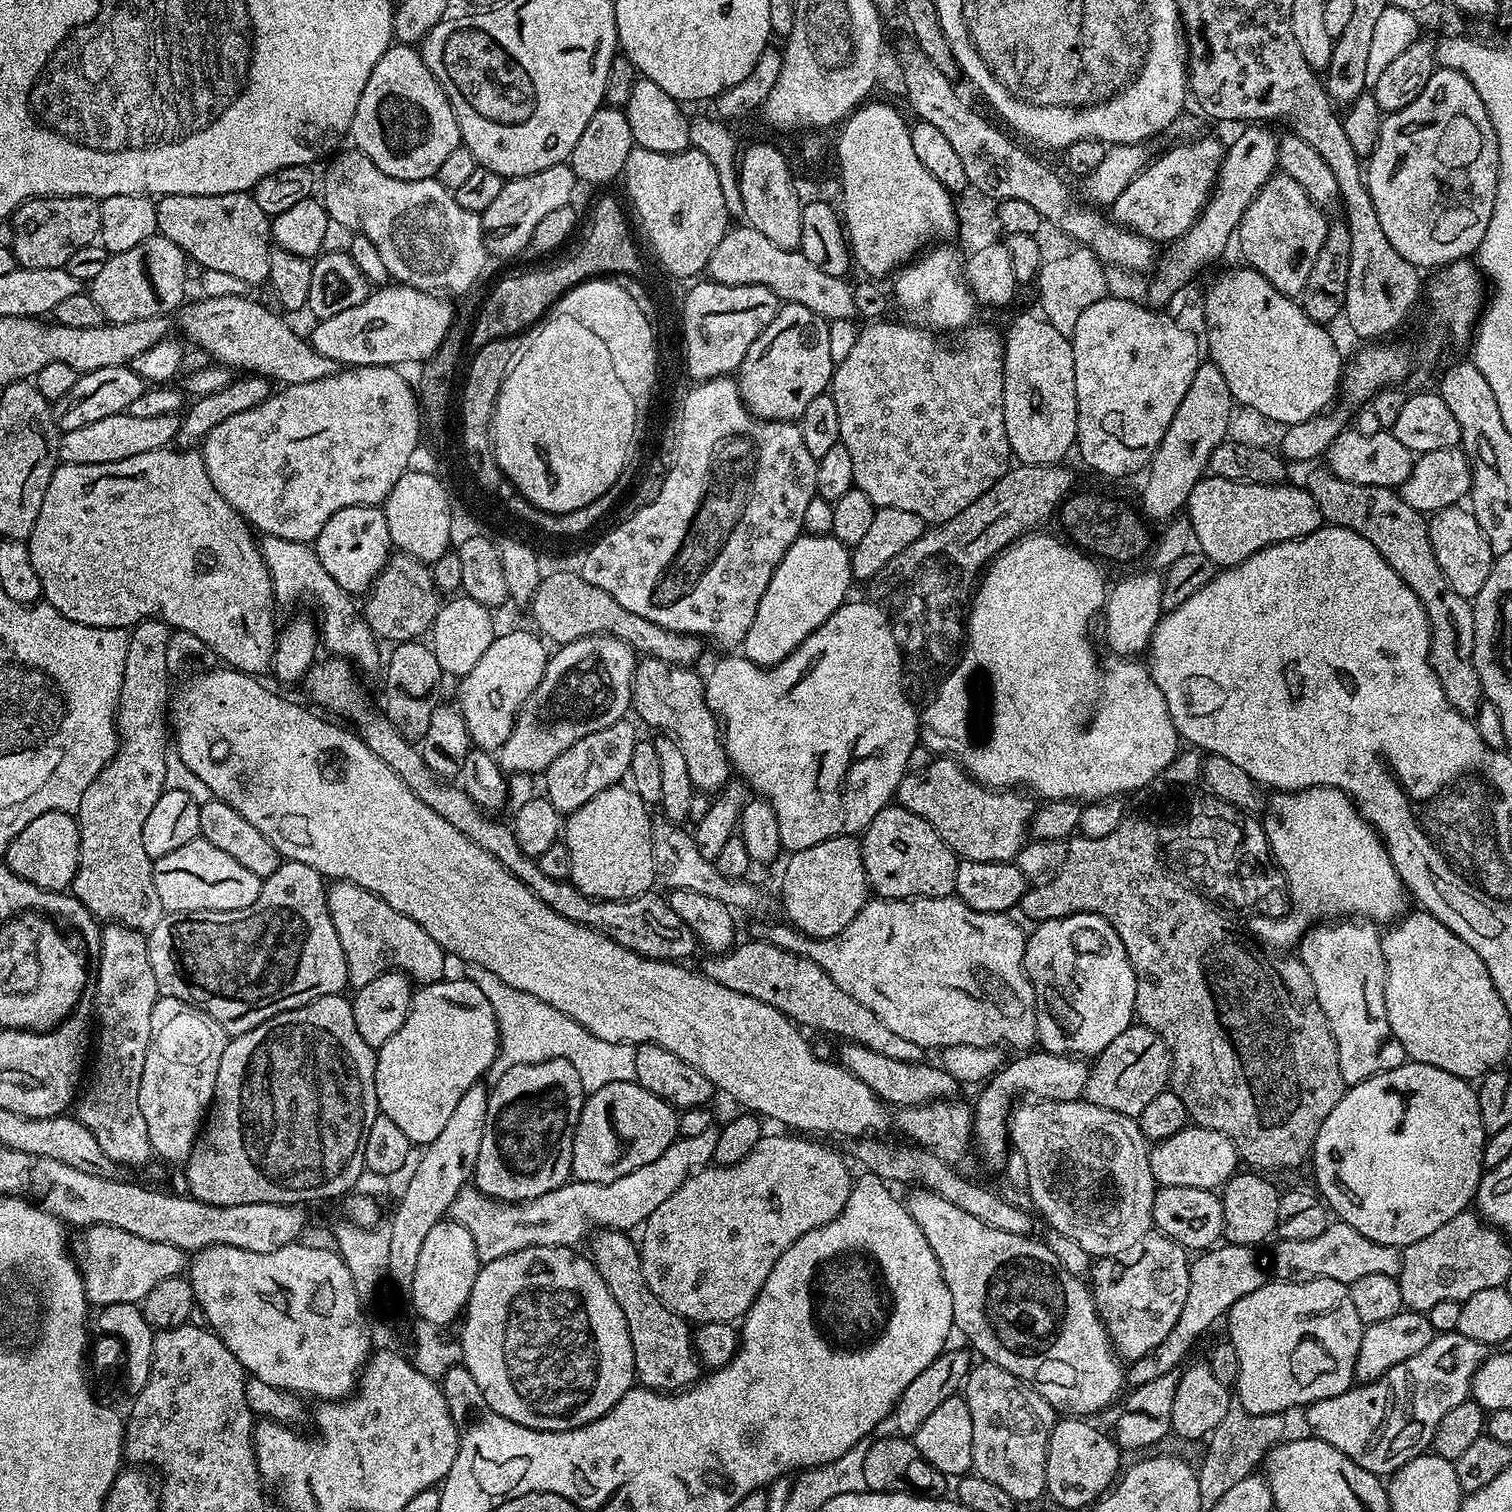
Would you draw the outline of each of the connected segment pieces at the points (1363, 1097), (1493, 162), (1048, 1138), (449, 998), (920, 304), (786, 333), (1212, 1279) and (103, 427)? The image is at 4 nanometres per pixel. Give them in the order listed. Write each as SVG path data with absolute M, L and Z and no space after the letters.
M1405 1062L1345 1091L1318 1130L1310 1164L1316 1167L1319 1195L1343 1223L1374 1242L1403 1250L1446 1226L1475 1201L1476 1188L1486 1171L1485 1139L1477 1089L1469 1081L1446 1074L1438 1066Z
M1437 67L1435 72L1422 87L1414 102L1410 102L1404 109L1387 113L1381 122L1381 130L1378 134L1377 145L1374 146L1372 155L1366 160L1366 183L1368 193L1374 202L1374 210L1378 210L1378 222L1382 226L1382 234L1416 268L1421 270L1439 270L1445 264L1452 264L1456 260L1471 257L1479 248L1482 238L1486 238L1486 226L1490 226L1490 214L1494 214L1494 198L1498 190L1498 174L1500 173L1500 155L1498 154L1498 138L1494 134L1494 126L1490 122L1490 114L1486 114L1486 106L1482 106L1482 98L1478 98L1478 92L1470 82L1458 70Z
M1083 1098L1079 1100L1036 1100L1024 1103L1028 1104L1017 1103L1013 1107L1008 1118L1008 1135L1011 1147L1018 1154L1022 1154L1022 1159L1026 1161L1026 1171L1030 1173L1026 1192L1027 1195L1032 1195L1033 1205L1031 1204L1031 1207L1037 1213L1040 1211L1048 1219L1049 1225L1047 1227L1051 1231L1066 1234L1066 1238L1078 1242L1078 1246L1082 1246L1082 1250L1086 1250L1094 1258L1120 1258L1123 1252L1130 1251L1135 1244L1137 1247L1153 1227L1152 1207L1158 1191L1156 1179L1150 1170L1150 1158L1148 1157L1150 1141L1140 1128L1139 1123L1126 1114L1118 1114L1114 1110L1102 1110L1102 1106L1094 1106Z
M445 978L417 987L412 994L406 1022L402 1022L402 1030L398 1030L398 1034L394 1034L394 1038L390 1038L390 1042L383 1044L376 1052L377 1109L390 1118L390 1122L396 1123L413 1145L426 1146L442 1134L462 1094L487 1077L488 1067L495 1062L499 1049L500 1035L498 1022L494 1018L494 1006L490 1006L486 994L478 990L473 980Z
M932 246L921 251L911 262L895 273L894 304L904 311L903 319L913 326L935 330L937 333L963 330L973 323L978 301L964 278L962 256L948 246Z
M781 303L774 322L754 338L738 369L740 396L760 420L795 421L810 398L828 392L832 383L829 321L806 306Z
M1220 1244L1203 1251L1191 1261L1189 1268L1190 1288L1187 1290L1186 1303L1170 1333L1154 1349L1142 1358L1133 1361L1126 1370L1126 1382L1129 1387L1145 1385L1163 1374L1175 1371L1178 1365L1195 1344L1227 1312L1239 1298L1258 1290L1266 1282L1261 1266L1256 1262L1255 1252L1249 1245Z
M119 412L99 422L90 422L90 426L63 433L60 438L60 460L66 464L122 462L122 458L134 458L134 454L169 447L175 441L179 425L180 416L174 412L158 414L155 418L134 418L129 412Z

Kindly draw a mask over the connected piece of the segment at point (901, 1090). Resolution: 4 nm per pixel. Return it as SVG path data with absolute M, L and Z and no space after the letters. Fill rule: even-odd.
M844 1042L838 1048L838 1060L848 1069L858 1082L866 1082L872 1093L885 1105L896 1104L897 1109L909 1108L915 1104L930 1104L934 1100L946 1100L957 1095L957 1080L942 1066L935 1063L898 1062L898 1058L886 1058L886 1054L878 1054L878 1050L870 1050L870 1046Z

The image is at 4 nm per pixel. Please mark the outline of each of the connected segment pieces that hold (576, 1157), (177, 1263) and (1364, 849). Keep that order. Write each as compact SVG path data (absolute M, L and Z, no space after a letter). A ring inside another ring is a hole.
M635 1080L610 1082L610 1086L602 1086L602 1090L587 1093L580 1123L576 1125L576 1133L572 1139L572 1176L582 1182L614 1182L614 1178L622 1178L622 1174L630 1174L630 1170L638 1170L638 1166L646 1166L646 1162L654 1162L678 1139L678 1112L662 1098L650 1094Z
M90 1224L83 1232L78 1263L89 1305L103 1306L114 1302L140 1304L146 1294L158 1286L158 1282L166 1282L166 1278L174 1278L185 1271L186 1253L182 1248L166 1242L149 1242L147 1238L138 1238L138 1234L118 1230L118 1226Z
M1310 788L1273 797L1270 800L1270 810L1272 808L1277 815L1277 824L1267 829L1271 859L1282 870L1288 869L1288 876L1292 876L1296 892L1294 900L1300 900L1300 904L1308 900L1308 904L1316 908L1317 918L1363 918L1384 926L1405 915L1409 897L1388 848L1345 792L1336 788Z

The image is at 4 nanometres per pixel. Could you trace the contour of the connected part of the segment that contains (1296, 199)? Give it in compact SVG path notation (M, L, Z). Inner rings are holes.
M1273 174L1240 219L1238 244L1240 240L1243 263L1262 274L1274 290L1293 298L1299 297L1306 286L1306 278L1310 278L1318 250L1322 250L1322 242L1326 242L1330 220L1320 212L1323 211L1310 199L1306 190L1294 182L1294 178Z

